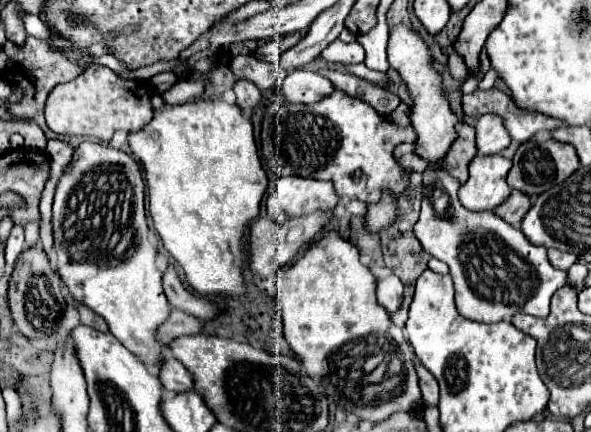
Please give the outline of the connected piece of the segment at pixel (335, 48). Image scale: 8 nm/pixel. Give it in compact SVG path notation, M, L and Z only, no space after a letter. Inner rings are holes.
M338 38L322 50L320 58L326 62L334 62L334 64L360 64L364 62L364 48L358 42L346 44Z

